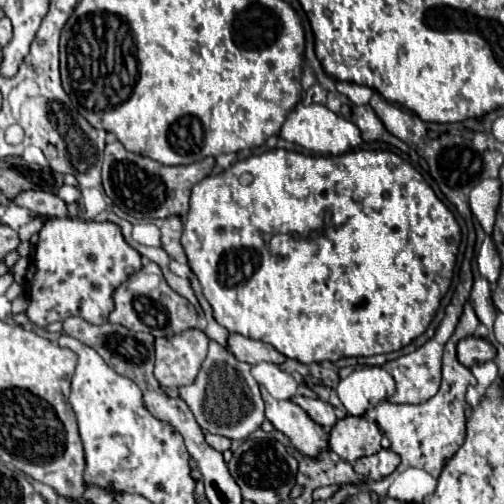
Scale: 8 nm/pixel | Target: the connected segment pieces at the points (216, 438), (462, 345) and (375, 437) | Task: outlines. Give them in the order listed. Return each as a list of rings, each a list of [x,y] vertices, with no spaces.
[[[210,433],[206,435],[206,441],[208,441],[208,445],[210,445],[210,447],[214,447],[214,449],[216,449],[216,451],[220,451],[220,453],[228,451],[228,449],[230,449],[230,443],[232,443],[230,439],[222,439],[220,435],[210,435]]]
[[[466,337],[458,343],[458,361],[466,367],[472,367],[476,363],[486,363],[494,359],[496,347],[482,337]]]
[[[344,417],[330,431],[330,449],[344,461],[354,463],[360,457],[378,453],[382,433],[376,423],[366,417]]]

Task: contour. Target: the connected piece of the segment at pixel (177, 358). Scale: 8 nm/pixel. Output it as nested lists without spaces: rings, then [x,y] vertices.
[[[186,329],[172,337],[156,339],[154,375],[162,387],[190,385],[206,357],[208,337],[200,329]]]

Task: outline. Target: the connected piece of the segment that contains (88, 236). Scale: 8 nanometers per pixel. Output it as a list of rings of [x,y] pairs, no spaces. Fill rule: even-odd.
[[[50,219],[40,229],[36,261],[36,277],[28,287],[30,305],[26,315],[38,327],[54,321],[64,321],[78,315],[90,323],[104,323],[112,307],[114,289],[126,281],[138,267],[142,257],[132,249],[118,225],[80,221],[80,219]]]

